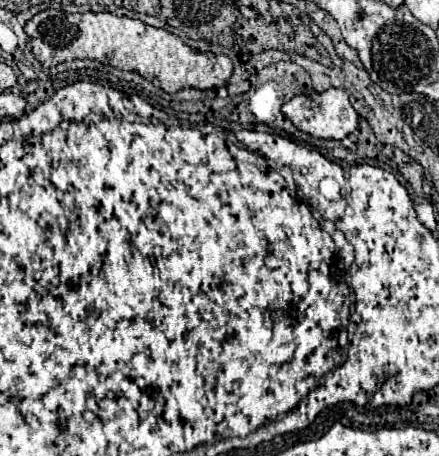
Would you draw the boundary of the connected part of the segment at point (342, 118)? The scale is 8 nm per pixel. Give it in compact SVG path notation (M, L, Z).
M330 88L320 94L304 94L304 96L294 96L286 104L282 104L282 114L300 130L306 132L314 138L326 138L326 140L342 140L350 132L358 128L358 112L352 108L348 94L340 88Z

